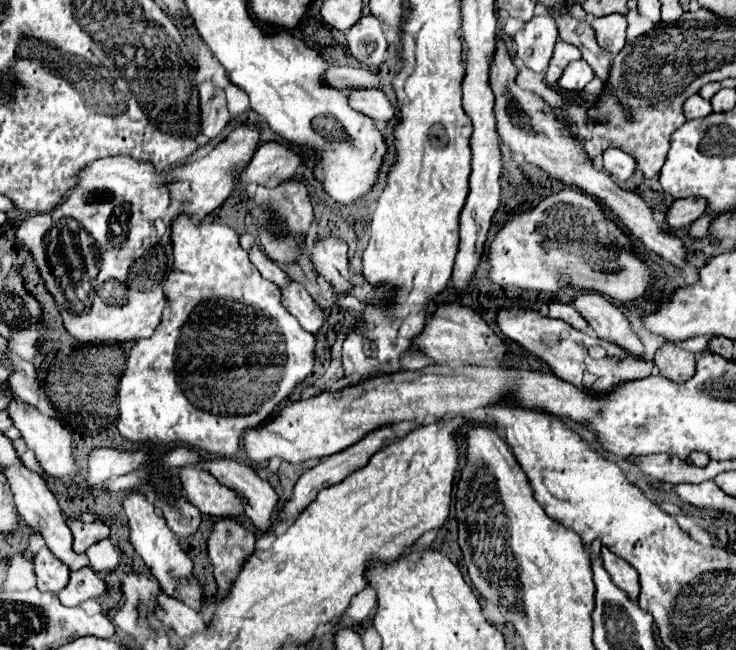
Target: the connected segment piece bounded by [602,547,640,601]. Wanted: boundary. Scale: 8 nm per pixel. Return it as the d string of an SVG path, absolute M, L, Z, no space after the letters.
M602 547L602 563L612 583L616 583L616 587L620 587L628 595L628 599L636 601L640 593L638 573L628 563L624 563L620 557L616 557L612 551L608 551L606 547Z

